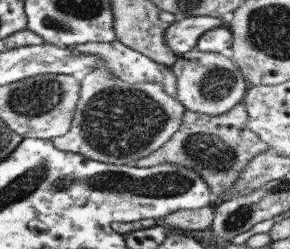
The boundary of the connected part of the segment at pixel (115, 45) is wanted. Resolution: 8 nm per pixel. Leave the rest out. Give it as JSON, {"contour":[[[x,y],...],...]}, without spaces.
{"contour":[[[118,39],[107,43],[75,44],[67,47],[99,56],[101,61],[97,68],[109,70],[124,82],[159,82],[166,94],[177,99],[177,80],[171,67],[150,60],[144,54],[128,48],[128,45],[122,44]]]}

